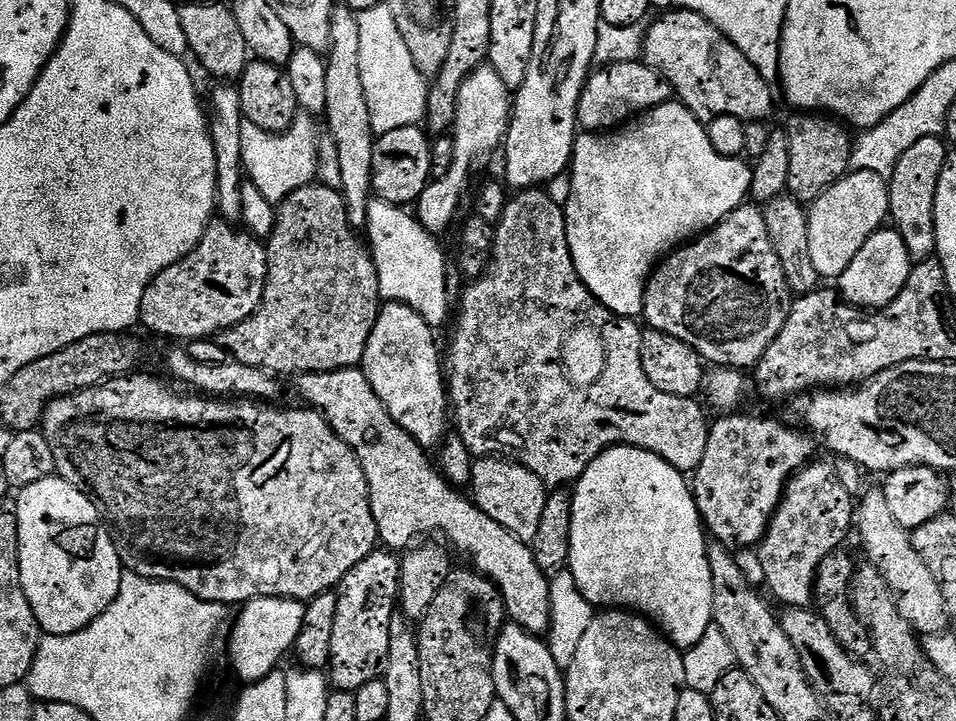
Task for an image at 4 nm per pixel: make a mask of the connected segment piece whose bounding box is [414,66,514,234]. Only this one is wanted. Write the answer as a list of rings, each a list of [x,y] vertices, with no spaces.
[[[481,66],[462,82],[462,90],[458,90],[458,106],[456,122],[451,129],[452,161],[444,173],[437,175],[422,190],[420,199],[414,205],[414,215],[427,232],[441,234],[452,224],[456,211],[460,208],[460,199],[472,180],[472,163],[480,164],[492,151],[499,149],[508,134],[508,121],[512,119],[514,96],[498,78],[498,74],[490,66]]]

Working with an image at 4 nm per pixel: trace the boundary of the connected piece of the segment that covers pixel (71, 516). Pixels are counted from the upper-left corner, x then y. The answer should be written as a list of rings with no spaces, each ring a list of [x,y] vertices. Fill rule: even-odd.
[[[58,474],[42,478],[41,481],[34,482],[33,485],[19,489],[15,502],[16,517],[18,518],[18,542],[20,543],[22,590],[26,590],[26,598],[34,610],[34,618],[38,618],[41,633],[49,636],[74,634],[78,630],[85,628],[90,622],[94,622],[94,618],[98,618],[98,614],[102,614],[106,610],[106,606],[110,606],[110,602],[114,602],[114,598],[118,598],[118,590],[125,573],[122,571],[120,555],[116,553],[116,544],[112,541],[109,525],[102,519],[100,509],[97,508],[95,500],[90,499],[82,490],[78,490],[73,484],[66,482]]]

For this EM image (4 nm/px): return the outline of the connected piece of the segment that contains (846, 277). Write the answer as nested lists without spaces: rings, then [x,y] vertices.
[[[885,226],[870,238],[866,238],[866,246],[862,246],[854,262],[846,266],[846,270],[838,278],[839,295],[847,303],[865,310],[885,308],[890,302],[894,302],[894,298],[898,298],[910,278],[913,267],[914,262],[906,250],[906,242],[902,242],[902,234],[898,234],[895,227]]]

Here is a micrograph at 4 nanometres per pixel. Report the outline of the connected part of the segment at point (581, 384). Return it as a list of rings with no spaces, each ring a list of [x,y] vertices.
[[[519,189],[508,201],[503,216],[493,231],[492,254],[489,257],[488,270],[478,280],[473,280],[463,289],[458,301],[460,313],[456,316],[456,329],[452,332],[452,345],[446,348],[446,387],[450,397],[450,412],[457,424],[458,434],[473,457],[491,456],[494,450],[503,450],[509,457],[526,465],[549,489],[555,490],[579,480],[581,474],[607,448],[617,444],[629,444],[631,448],[650,450],[658,454],[670,466],[674,466],[685,474],[695,473],[702,462],[702,454],[706,450],[709,417],[704,417],[700,409],[699,399],[691,396],[675,396],[666,394],[646,378],[646,370],[642,370],[642,328],[631,317],[618,316],[607,307],[585,285],[574,266],[573,255],[570,254],[569,239],[566,238],[566,224],[563,205],[552,200],[545,189]]]

